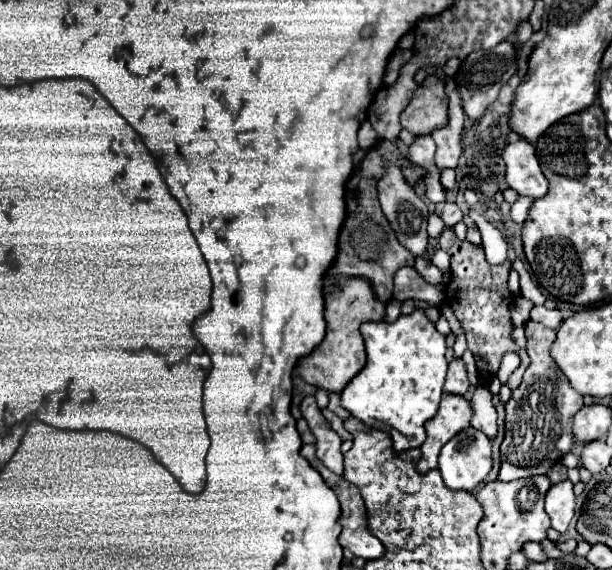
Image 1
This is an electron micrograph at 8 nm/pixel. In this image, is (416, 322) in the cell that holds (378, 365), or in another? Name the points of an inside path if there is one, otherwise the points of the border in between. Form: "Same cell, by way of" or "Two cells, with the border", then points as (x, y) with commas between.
Same cell, by way of (394, 348), (392, 332)

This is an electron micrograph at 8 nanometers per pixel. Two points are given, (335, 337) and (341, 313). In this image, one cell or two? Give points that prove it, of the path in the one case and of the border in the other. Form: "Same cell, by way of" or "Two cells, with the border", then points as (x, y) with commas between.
Same cell, by way of (336, 337)

